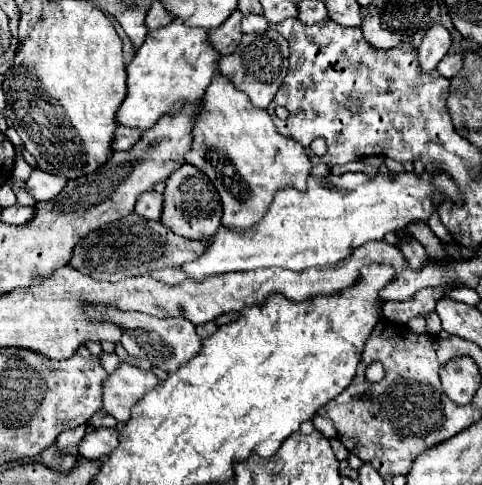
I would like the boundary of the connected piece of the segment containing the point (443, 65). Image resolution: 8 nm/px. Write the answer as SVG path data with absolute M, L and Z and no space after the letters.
M456 52L456 54L446 54L442 60L440 60L440 64L438 64L438 74L440 76L444 76L444 78L454 78L456 76L456 72L460 72L462 70L462 66L464 66L464 54L466 52Z

